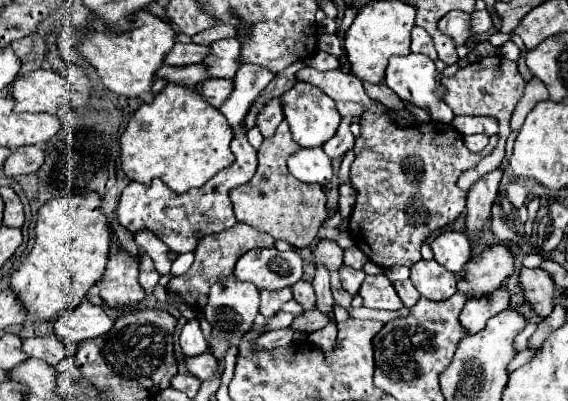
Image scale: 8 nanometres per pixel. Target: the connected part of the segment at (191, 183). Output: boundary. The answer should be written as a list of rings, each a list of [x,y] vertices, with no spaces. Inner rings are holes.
[[[167,83],[151,103],[143,103],[135,111],[121,135],[121,167],[133,181],[151,183],[159,177],[173,191],[183,193],[205,185],[217,171],[231,167],[231,139],[233,133],[225,117],[209,105],[197,89]]]

